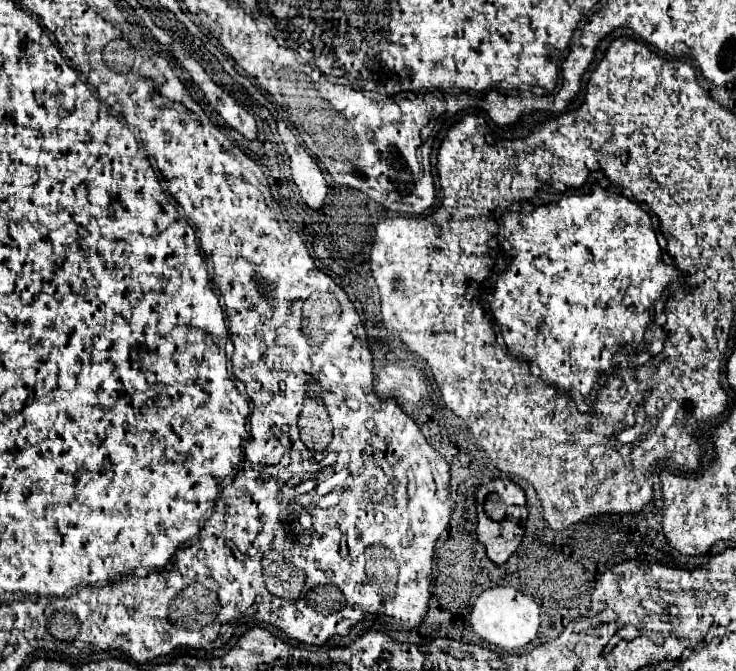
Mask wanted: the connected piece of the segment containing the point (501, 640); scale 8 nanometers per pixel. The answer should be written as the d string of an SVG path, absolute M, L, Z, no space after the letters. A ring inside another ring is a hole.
M492 587L492 589L486 589L475 600L470 623L476 635L492 645L498 645L510 651L524 649L538 633L540 607L534 603L534 599L526 597L514 587Z

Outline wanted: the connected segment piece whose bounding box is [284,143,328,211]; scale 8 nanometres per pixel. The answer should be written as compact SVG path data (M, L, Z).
M300 143L284 145L284 153L288 153L288 159L292 163L292 181L300 189L304 203L314 211L322 209L326 201L328 185L314 157Z

